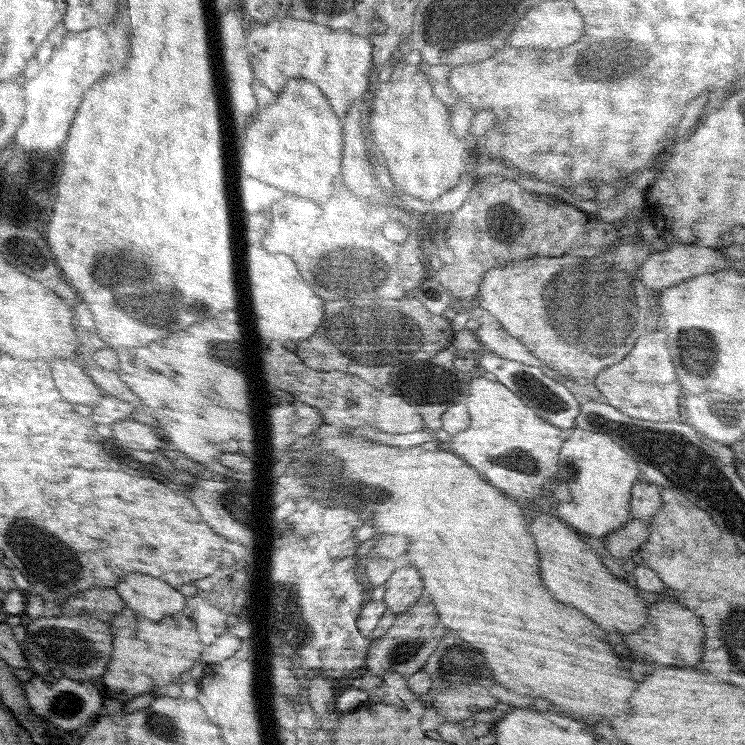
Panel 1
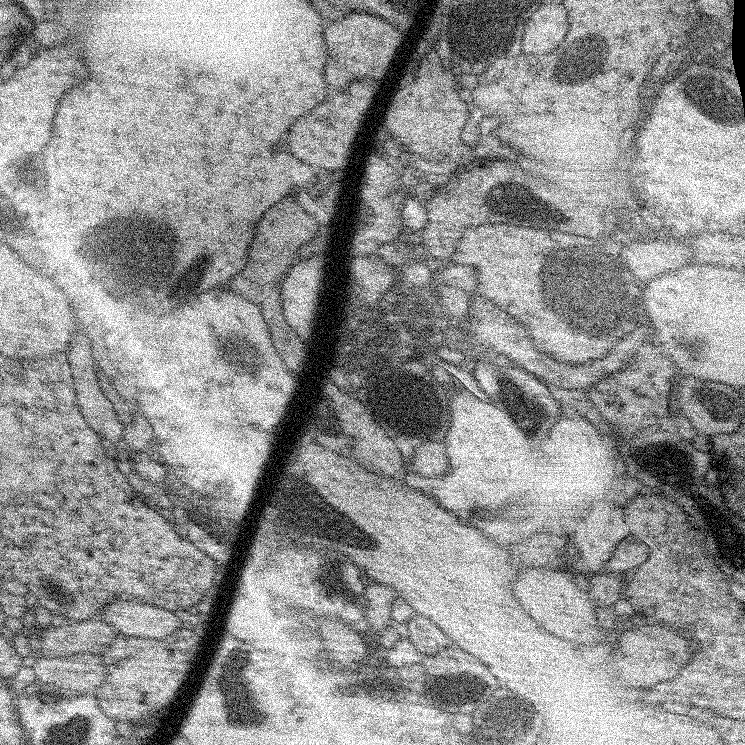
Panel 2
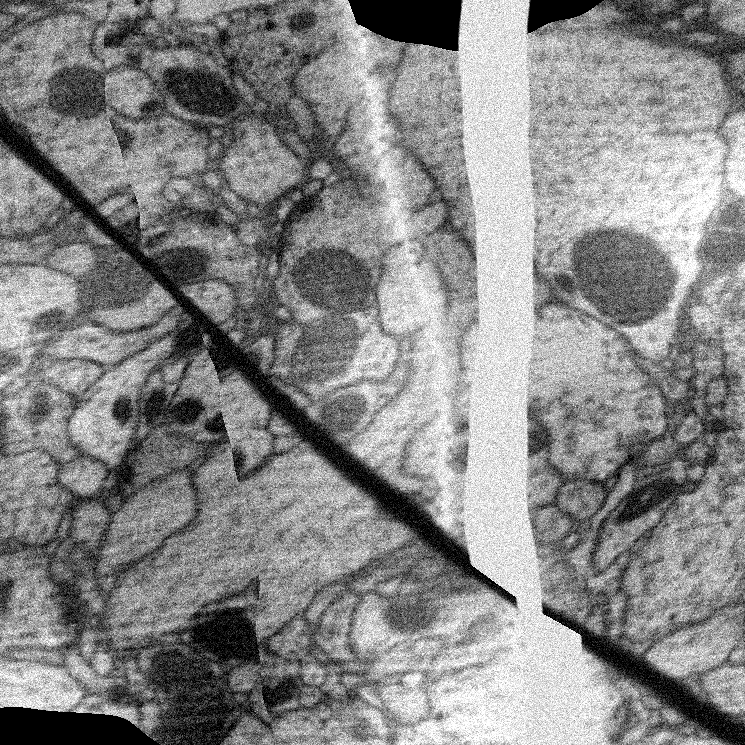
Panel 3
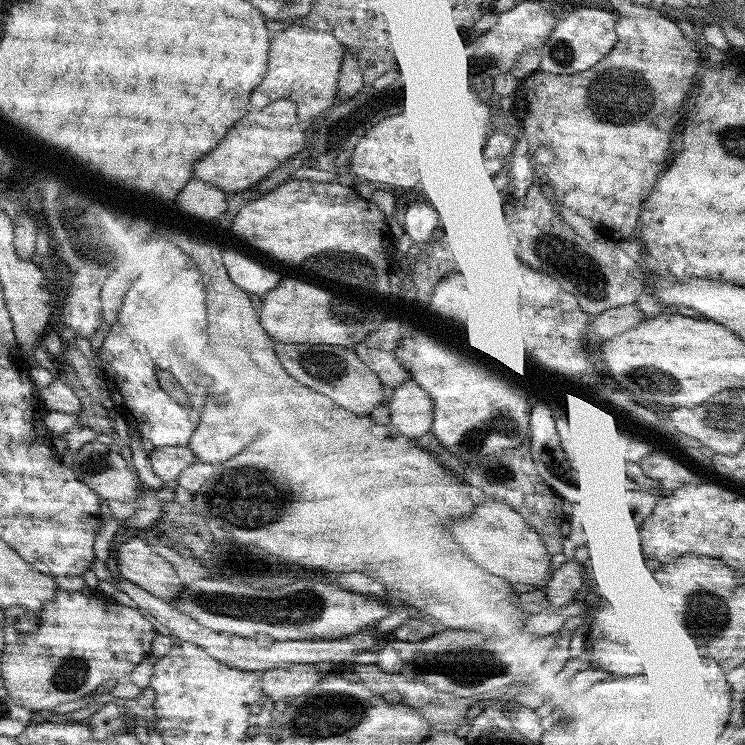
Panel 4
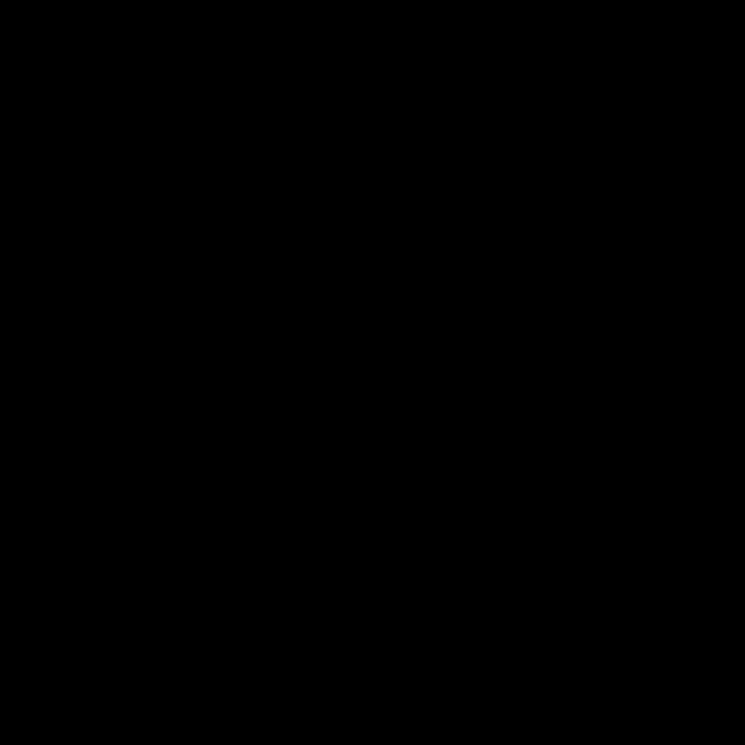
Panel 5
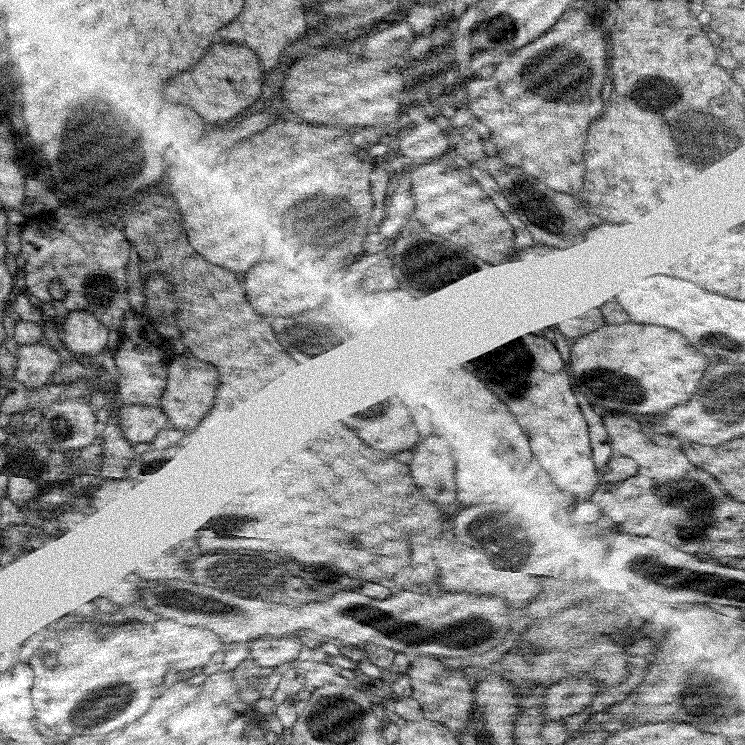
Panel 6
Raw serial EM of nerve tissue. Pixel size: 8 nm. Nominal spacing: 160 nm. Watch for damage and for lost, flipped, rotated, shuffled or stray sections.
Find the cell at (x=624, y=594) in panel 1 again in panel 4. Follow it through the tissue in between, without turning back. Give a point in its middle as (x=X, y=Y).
(x=497, y=537)

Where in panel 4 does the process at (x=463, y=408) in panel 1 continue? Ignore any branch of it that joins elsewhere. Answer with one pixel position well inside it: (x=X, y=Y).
(x=411, y=411)

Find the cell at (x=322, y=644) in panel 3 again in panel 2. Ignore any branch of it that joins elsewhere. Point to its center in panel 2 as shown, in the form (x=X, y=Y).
(x=378, y=596)

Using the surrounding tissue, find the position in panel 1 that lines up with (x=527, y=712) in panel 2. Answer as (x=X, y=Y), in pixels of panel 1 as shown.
(x=487, y=665)

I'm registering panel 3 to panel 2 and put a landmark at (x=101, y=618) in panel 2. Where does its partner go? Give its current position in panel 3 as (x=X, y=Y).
(x=699, y=659)

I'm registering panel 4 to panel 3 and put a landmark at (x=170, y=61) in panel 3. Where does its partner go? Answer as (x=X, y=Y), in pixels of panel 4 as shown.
(x=548, y=16)

